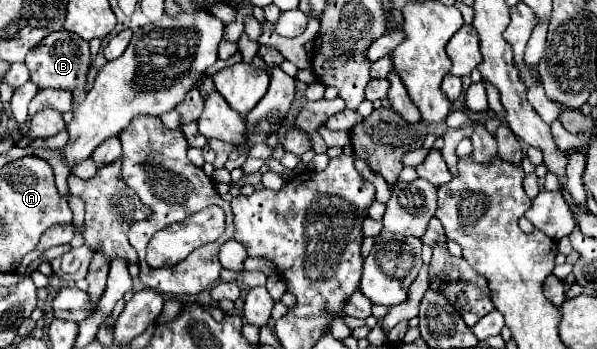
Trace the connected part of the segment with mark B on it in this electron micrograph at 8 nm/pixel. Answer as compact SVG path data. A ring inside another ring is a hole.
M60 30L48 34L38 48L28 52L26 66L30 70L30 80L38 88L60 88L60 90L78 90L84 88L88 82L88 70L90 70L90 48L88 42L80 36Z

